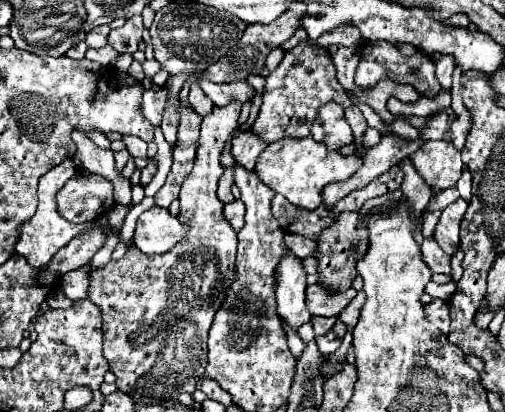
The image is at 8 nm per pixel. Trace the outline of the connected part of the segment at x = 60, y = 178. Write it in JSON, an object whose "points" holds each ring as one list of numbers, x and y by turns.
{"points":[[70,159,70,161,64,161,62,165,50,169,46,175,42,175,42,179,40,179,40,183,38,183,38,211,36,211,36,215,30,219,30,223,26,223,26,227,22,227,22,235,20,235,18,243,16,243,16,253,18,253,18,255,24,255,26,261,28,261,30,265,34,265,34,267,46,265,46,263,54,257,54,253,56,253,58,249,62,249,72,237,76,237,76,235,80,235,80,233,84,233,84,231,92,231,94,227,100,227,100,229,104,231,104,235,110,235,110,231,112,231,112,225,110,225,108,217,102,217,102,219,96,219,96,221,90,221,90,223,74,225,74,223,68,223,66,219,62,219,62,217,58,215,58,211,54,209,56,193,58,193,60,187,74,175,74,171,76,171,76,165,74,165,74,161]]}

